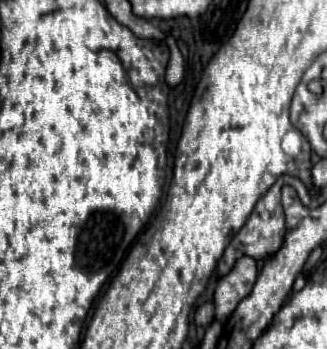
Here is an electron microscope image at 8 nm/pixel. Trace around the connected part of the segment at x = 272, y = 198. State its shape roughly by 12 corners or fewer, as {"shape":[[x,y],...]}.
{"shape":[[281,177],[257,201],[231,239],[217,273],[227,275],[243,255],[265,259],[285,235],[281,187],[307,191],[297,177]]}

